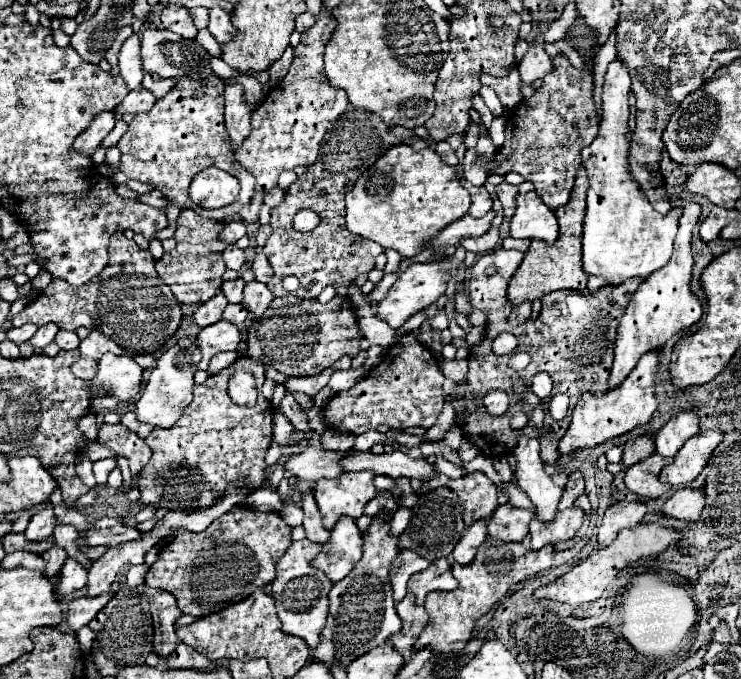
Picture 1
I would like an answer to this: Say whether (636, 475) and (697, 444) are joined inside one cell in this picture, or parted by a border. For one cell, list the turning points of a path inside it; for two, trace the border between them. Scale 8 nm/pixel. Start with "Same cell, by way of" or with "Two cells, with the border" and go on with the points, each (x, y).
Two cells, with the border (672, 486), (668, 485), (667, 483), (661, 482), (659, 480), (659, 474), (660, 471), (666, 465), (669, 465), (673, 461), (673, 458)

